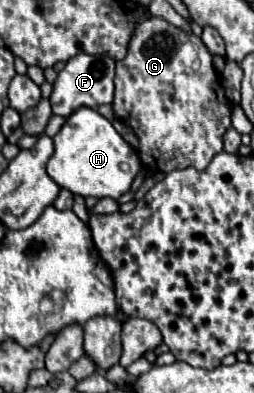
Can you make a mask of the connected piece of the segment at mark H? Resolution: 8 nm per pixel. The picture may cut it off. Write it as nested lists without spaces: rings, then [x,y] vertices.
[[[82,106],[68,116],[62,130],[54,136],[54,154],[48,160],[46,170],[60,188],[70,190],[72,194],[118,200],[130,190],[140,172],[140,158],[116,132],[110,120],[100,116],[96,110]]]

